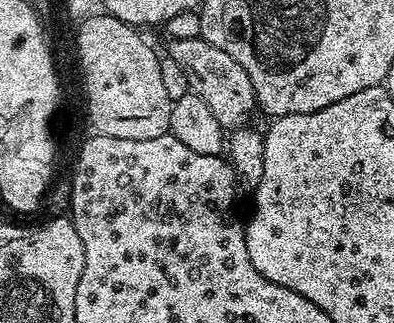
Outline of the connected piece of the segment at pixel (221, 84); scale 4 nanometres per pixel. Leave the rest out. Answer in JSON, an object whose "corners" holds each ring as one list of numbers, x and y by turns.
{"corners":[[202,36,170,41,168,47,169,57,176,59,176,63,180,63,180,67,184,67,188,75,190,92,208,103,212,115,216,115,216,123,220,123,223,130,233,131,249,122,246,120,256,113,252,79,248,79,248,71,244,71,244,67,240,67,240,63,236,63,232,55,220,51,220,47,212,47,212,43,205,41]]}

